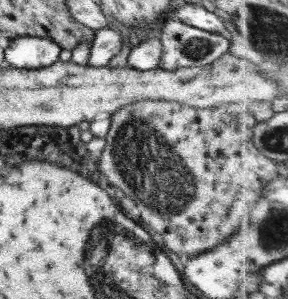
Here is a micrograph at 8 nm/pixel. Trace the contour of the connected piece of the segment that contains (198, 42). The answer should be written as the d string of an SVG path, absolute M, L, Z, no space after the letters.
M167 19L157 38L162 44L158 63L162 70L204 66L220 58L229 48L229 40L220 34L200 30L178 19Z

